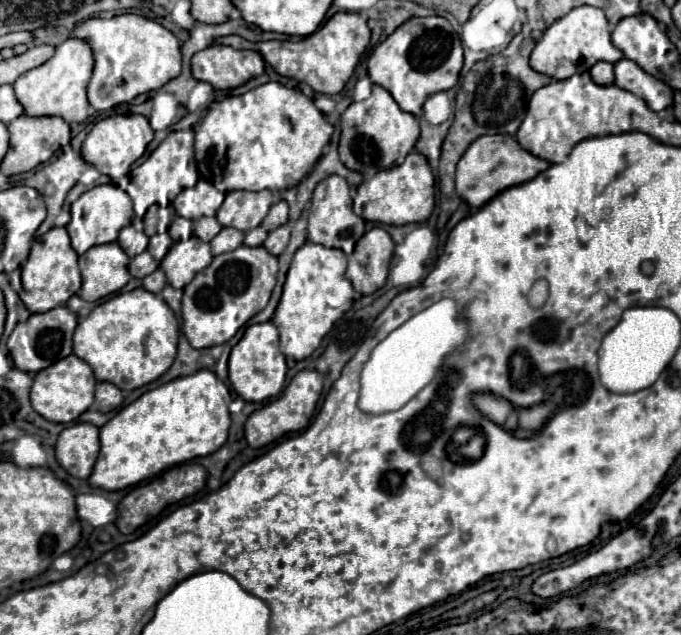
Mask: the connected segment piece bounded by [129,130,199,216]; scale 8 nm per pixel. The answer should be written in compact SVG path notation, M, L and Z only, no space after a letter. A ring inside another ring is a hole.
M183 130L183 131L172 131L159 146L157 146L157 150L153 150L153 154L141 164L141 166L137 166L133 172L130 173L130 183L129 186L131 186L131 180L137 184L137 186L143 186L143 188L139 188L139 196L135 198L135 206L137 206L137 216L143 216L145 212L147 212L147 208L153 204L158 204L161 207L167 207L170 205L173 200L175 200L176 196L183 190L183 188L191 188L191 186L195 186L197 184L197 181L199 179L199 174L197 173L197 164L195 161L195 156L194 156L194 131L193 130Z

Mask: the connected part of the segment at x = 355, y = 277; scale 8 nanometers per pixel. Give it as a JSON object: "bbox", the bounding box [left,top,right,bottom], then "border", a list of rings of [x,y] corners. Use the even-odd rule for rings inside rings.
{"bbox":[347,228,395,294],"border":[[[383,228],[369,230],[355,244],[355,252],[349,256],[347,278],[357,292],[373,294],[385,284],[393,248],[395,244]]]}

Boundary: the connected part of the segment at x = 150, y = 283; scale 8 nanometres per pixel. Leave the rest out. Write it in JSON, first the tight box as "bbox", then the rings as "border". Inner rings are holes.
{"bbox":[143,268,165,294],"border":[[[159,268],[159,270],[155,270],[153,274],[149,274],[147,278],[143,278],[143,288],[145,290],[149,290],[149,292],[153,292],[153,294],[159,294],[163,288],[165,288],[165,274],[163,274],[163,270]]]}

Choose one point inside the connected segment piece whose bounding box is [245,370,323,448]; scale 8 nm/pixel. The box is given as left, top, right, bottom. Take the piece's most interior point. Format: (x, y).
(290, 412)

